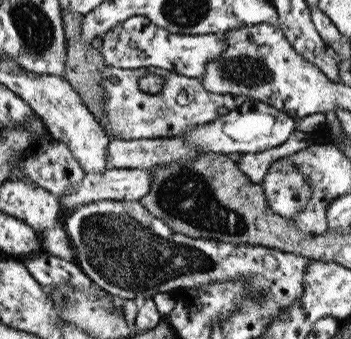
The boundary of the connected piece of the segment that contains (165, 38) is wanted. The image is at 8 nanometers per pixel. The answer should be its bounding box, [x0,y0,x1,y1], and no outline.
[98,17,226,79]

